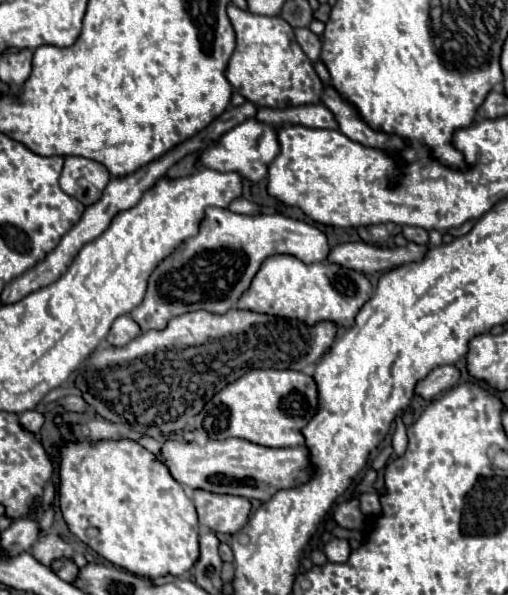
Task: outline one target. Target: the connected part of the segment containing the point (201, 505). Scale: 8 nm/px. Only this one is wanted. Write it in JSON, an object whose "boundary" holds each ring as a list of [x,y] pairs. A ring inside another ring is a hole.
{"boundary":[[[194,490],[194,506],[200,524],[218,534],[238,532],[250,516],[250,500],[242,496],[210,494],[208,490]]]}

